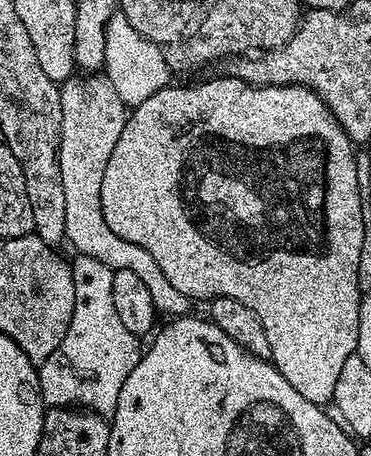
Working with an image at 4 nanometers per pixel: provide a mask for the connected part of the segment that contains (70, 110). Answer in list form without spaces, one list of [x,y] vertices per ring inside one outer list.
[[[90,74],[86,80],[71,78],[61,85],[60,110],[62,111],[62,137],[58,143],[60,158],[60,178],[64,182],[64,226],[66,240],[75,249],[75,253],[96,258],[96,262],[104,262],[104,266],[115,270],[132,270],[148,286],[152,294],[155,313],[166,315],[166,318],[181,318],[191,315],[192,301],[180,294],[172,282],[164,275],[164,270],[148,250],[140,250],[140,246],[132,246],[132,242],[124,242],[120,234],[112,234],[108,230],[108,222],[104,222],[104,210],[100,210],[100,182],[104,182],[104,170],[108,166],[108,158],[112,158],[112,149],[120,134],[124,134],[128,105],[116,94],[112,82],[105,75]]]

